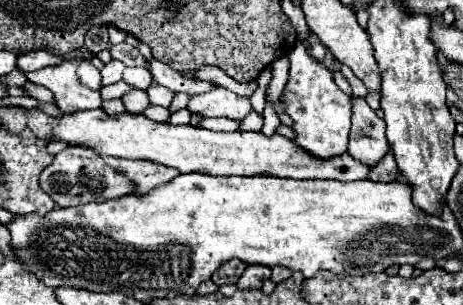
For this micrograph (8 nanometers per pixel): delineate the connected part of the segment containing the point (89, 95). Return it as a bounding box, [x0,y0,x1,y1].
[29,58,101,112]

